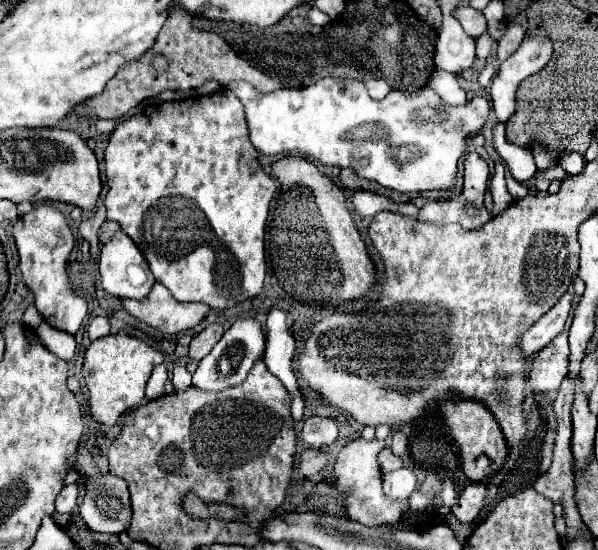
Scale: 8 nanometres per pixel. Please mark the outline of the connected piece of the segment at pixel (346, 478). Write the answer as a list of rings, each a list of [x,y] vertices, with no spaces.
[[[356,439],[340,449],[334,473],[336,473],[336,487],[344,497],[344,509],[346,515],[354,521],[360,521],[364,525],[386,525],[386,523],[398,523],[402,515],[408,509],[408,501],[392,501],[382,491],[382,473],[377,456],[386,445],[378,439],[364,441]]]

